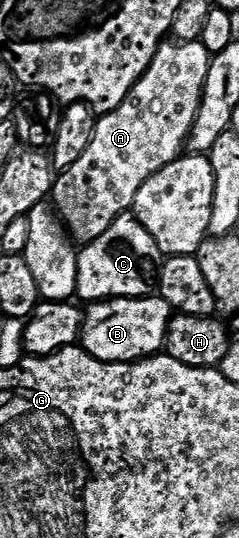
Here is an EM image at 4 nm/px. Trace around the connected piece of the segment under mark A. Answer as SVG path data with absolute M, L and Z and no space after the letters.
M194 39L175 42L179 44L164 42L157 50L149 70L145 70L133 90L129 90L125 102L121 102L117 110L104 112L96 119L93 142L89 142L85 154L81 154L81 158L77 158L71 168L64 168L56 175L53 207L66 224L72 241L84 245L101 238L101 234L105 234L105 230L109 230L109 226L113 226L119 216L132 211L137 192L146 180L184 155L197 110L203 101L205 78L209 74L212 57L203 43L194 40L194 44L191 40Z

